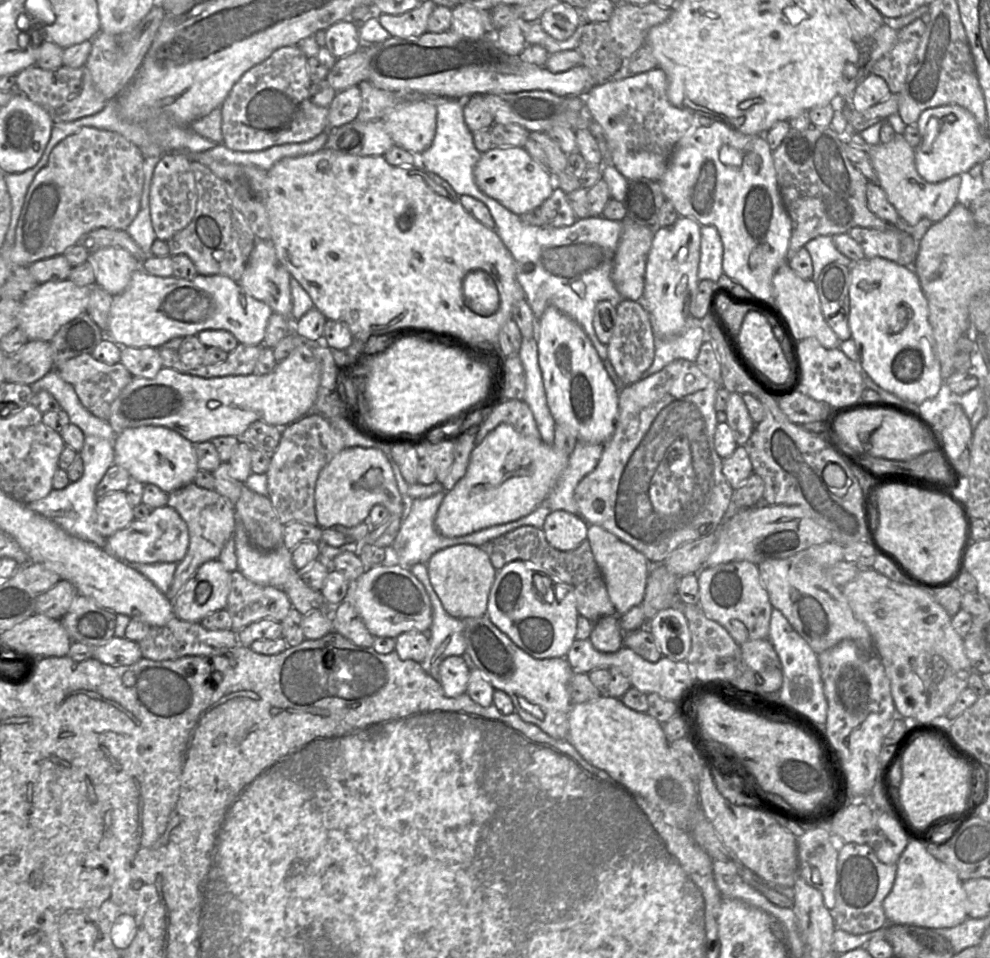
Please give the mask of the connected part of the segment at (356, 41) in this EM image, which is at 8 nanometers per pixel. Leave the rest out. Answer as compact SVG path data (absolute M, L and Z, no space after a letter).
M349 18L339 21L326 29L325 47L336 60L357 51L361 43L358 25Z

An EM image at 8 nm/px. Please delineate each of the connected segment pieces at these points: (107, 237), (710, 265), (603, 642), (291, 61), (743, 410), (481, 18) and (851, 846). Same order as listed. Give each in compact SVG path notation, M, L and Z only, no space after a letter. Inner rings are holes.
M94 229L83 234L76 244L84 246L90 254L103 247L117 246L130 252L141 263L147 258L147 254L137 245L126 229Z
M701 226L698 280L716 283L723 274L722 259L723 244L717 229L713 226Z
M617 615L604 616L593 623L589 640L600 652L616 652L623 646L624 632Z
M298 46L274 51L265 61L244 73L222 103L222 144L236 152L258 152L274 146L307 142L326 131L329 110L309 101L311 84L308 58Z
M729 394L725 413L727 416L726 423L734 432L737 444L744 445L751 436L756 424L751 418L741 394Z
M456 5L451 12L449 31L473 39L482 38L489 31L489 13L465 5Z
M845 843L838 852L835 906L831 911L836 929L864 934L887 925L882 902L891 891L897 864L880 862L868 844Z

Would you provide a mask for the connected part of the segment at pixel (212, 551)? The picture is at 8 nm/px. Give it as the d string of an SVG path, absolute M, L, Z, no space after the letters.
M194 483L169 493L167 506L175 509L185 521L189 533L189 545L184 558L177 563L170 590L166 596L173 602L184 584L206 561L217 559L225 543L236 528L234 505L219 492L201 488Z

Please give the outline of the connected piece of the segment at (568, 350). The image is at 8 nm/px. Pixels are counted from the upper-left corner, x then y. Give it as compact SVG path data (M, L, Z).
M548 306L538 320L536 342L547 406L555 423L573 427L577 442L604 445L616 427L619 392L591 340L575 320Z

